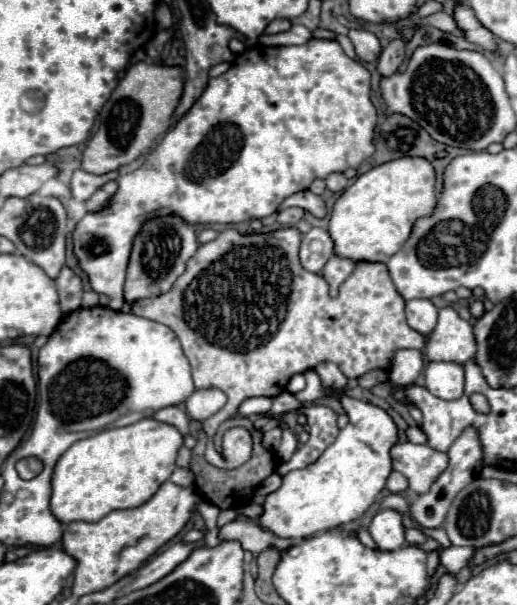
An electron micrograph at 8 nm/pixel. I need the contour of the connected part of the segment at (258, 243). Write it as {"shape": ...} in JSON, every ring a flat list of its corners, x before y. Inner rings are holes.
{"shape":[[288,227,288,229,280,229,276,233,270,233,270,235,258,235,258,233,252,233,252,235,242,235,238,233,236,229,224,229,214,241,210,243,204,243,198,247,196,255,186,263,186,271,176,279,176,283,172,285,172,289,168,293,162,293,158,297,152,297,152,299,140,299,132,305,132,313,136,313,138,317,146,317,146,319,152,319,152,321,158,321,158,323,164,323,168,325,180,339,182,347,184,347,184,353,192,365,192,377,194,377,194,385,196,389,208,389,208,387,218,387,222,389,226,395,228,395,228,401,226,405,212,417,206,419,206,425,202,423,208,439,214,437,216,433,216,427,230,419,236,411,238,411,238,405,248,399,248,397,276,397,280,395,284,389,286,389,286,383,292,375,296,373,304,373,308,369,314,369,320,361,332,361,336,365,340,365,342,373,348,377,348,379,358,379,362,377,364,373,368,371,376,371,376,369,384,369,388,371,392,367,392,359,394,359,394,353,400,351,400,349,422,349,424,343,426,343,426,337,418,331,414,331,408,323,406,323,406,315,404,315,404,299,400,297,400,293,396,291,390,275,388,275,388,269,384,263,356,263,356,269,352,271,352,275,340,285,338,293,336,295,330,295,330,287,328,283,324,281,322,275,316,275,316,273,306,273,298,261,298,247,300,247,300,231,294,229,294,227],[278,309,284,309,286,315,284,315,284,321,278,319]]}

